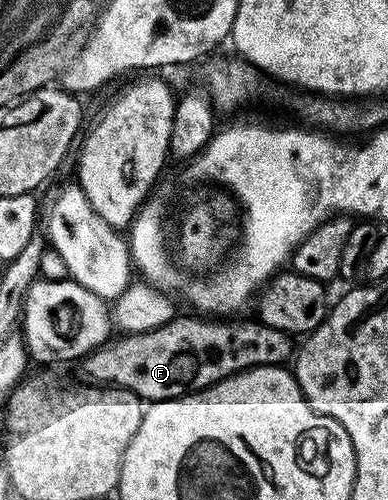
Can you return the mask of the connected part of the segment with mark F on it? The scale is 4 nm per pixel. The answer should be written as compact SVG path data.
M199 315L190 316L176 316L174 320L147 333L120 336L119 342L111 339L91 353L85 354L77 365L80 375L87 380L84 382L94 383L99 387L127 389L147 403L172 401L174 397L186 397L199 392L200 389L207 389L218 381L233 377L245 369L255 369L258 365L282 366L286 362L283 360L287 356L288 358L292 356L292 338L258 320L252 319L252 321L243 321L240 325L234 325L236 322L231 319L204 319Z

